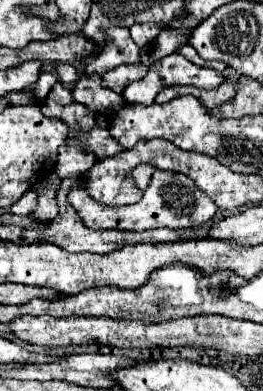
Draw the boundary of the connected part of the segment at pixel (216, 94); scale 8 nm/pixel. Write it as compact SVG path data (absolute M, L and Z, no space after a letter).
M225 78L225 82L219 84L217 88L209 90L209 92L195 88L195 96L197 96L197 92L199 92L199 100L201 100L207 108L217 108L217 106L221 106L221 104L225 104L225 102L231 102L231 100L235 98L237 84L235 84L233 80L229 80L229 78Z

